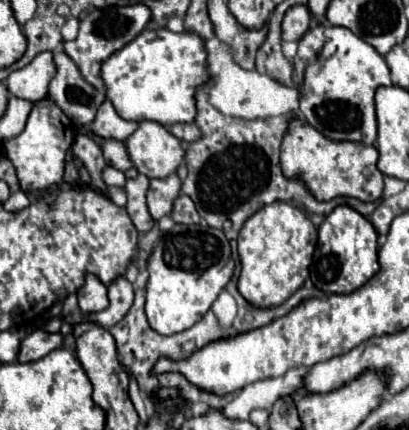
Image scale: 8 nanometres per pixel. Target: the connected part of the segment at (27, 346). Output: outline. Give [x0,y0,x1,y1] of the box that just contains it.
[18,329,64,361]

